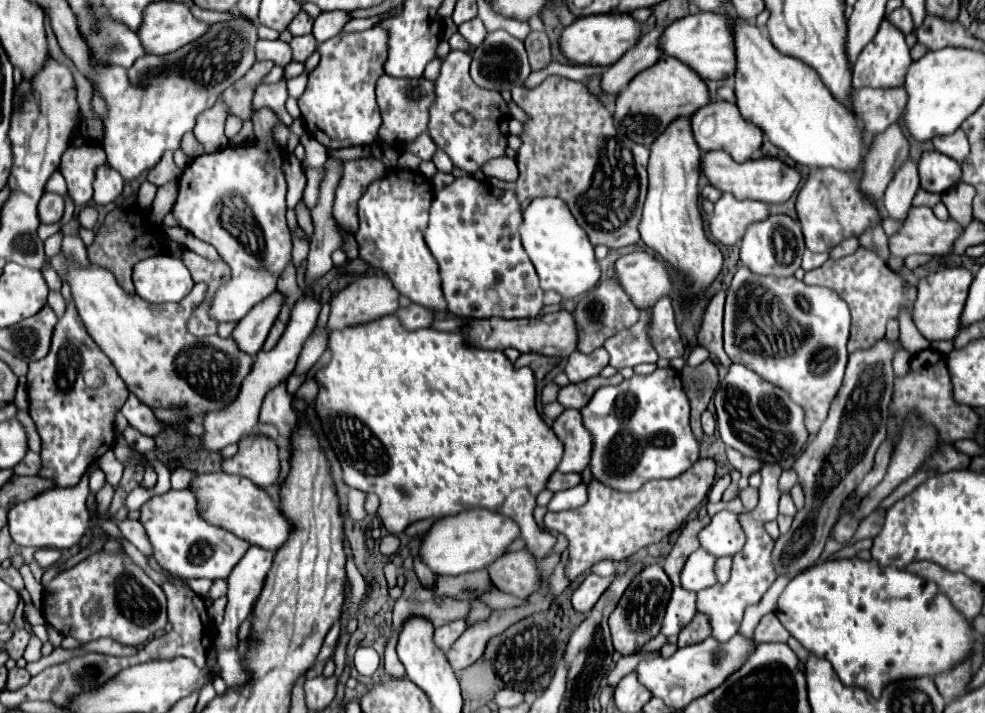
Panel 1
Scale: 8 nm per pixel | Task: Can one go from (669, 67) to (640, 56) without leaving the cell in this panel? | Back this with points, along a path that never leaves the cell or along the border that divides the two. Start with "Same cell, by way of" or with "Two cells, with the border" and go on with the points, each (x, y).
Two cells, with the border (616, 96), (623, 89), (626, 89), (626, 86), (640, 72), (653, 66), (663, 55)

